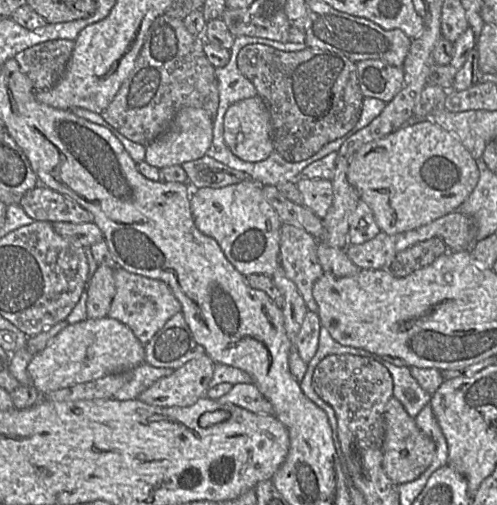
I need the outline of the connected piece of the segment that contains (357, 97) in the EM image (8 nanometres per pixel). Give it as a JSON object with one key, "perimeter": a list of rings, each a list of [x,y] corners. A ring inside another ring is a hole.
{"perimeter":[[[251,44],[239,51],[237,67],[254,84],[257,96],[265,102],[271,116],[274,149],[287,161],[310,158],[326,144],[343,137],[360,119],[364,96],[357,78],[356,63],[345,56],[312,47],[284,52],[263,44]]]}

